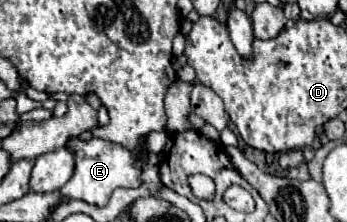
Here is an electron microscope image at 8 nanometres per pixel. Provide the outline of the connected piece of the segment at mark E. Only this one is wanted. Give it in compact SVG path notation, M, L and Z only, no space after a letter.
M73 136L67 142L67 148L71 150L71 154L75 158L75 172L73 172L71 180L59 190L61 192L61 202L83 200L87 204L105 206L115 188L119 188L119 186L125 186L125 188L127 186L139 186L141 170L133 166L135 154L121 148L119 144L105 142L105 140L99 140L99 138L81 140L79 136Z

